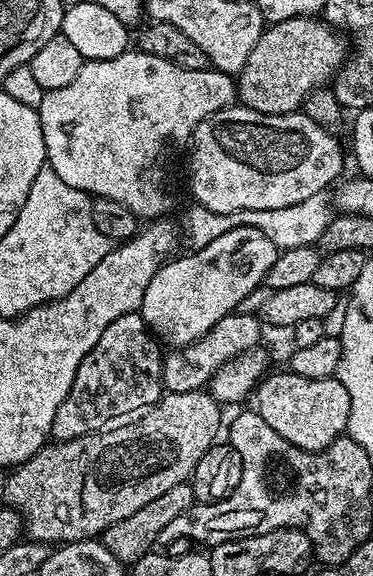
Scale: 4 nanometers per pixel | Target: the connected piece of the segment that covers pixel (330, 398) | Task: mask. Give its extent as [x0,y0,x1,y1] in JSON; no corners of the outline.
[255,369,351,451]

